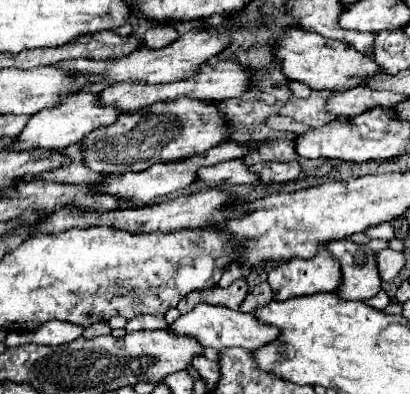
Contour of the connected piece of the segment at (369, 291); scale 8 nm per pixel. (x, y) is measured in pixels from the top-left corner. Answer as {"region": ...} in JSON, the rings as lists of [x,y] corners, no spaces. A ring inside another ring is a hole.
{"region":[[[350,238],[330,242],[328,252],[338,258],[342,266],[342,286],[338,296],[344,300],[368,300],[380,292],[380,276],[376,268],[376,254],[364,246],[356,244]]]}

